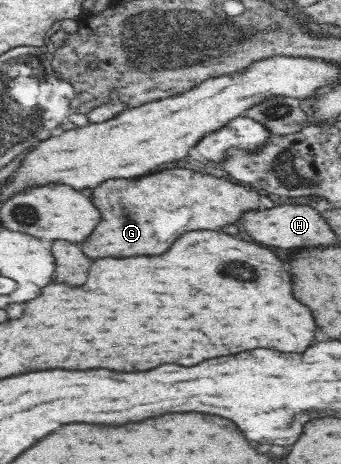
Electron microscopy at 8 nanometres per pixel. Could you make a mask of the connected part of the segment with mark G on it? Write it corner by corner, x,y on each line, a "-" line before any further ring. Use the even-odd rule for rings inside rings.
174,168
164,172
154,172
138,180
112,180
100,188
92,190
92,202
102,212
102,222
96,232
92,232
82,244
88,258
128,258
128,256
160,256
164,254
182,234
190,230
220,230
242,220
242,214
259,210
260,195
243,184
228,182
188,168

